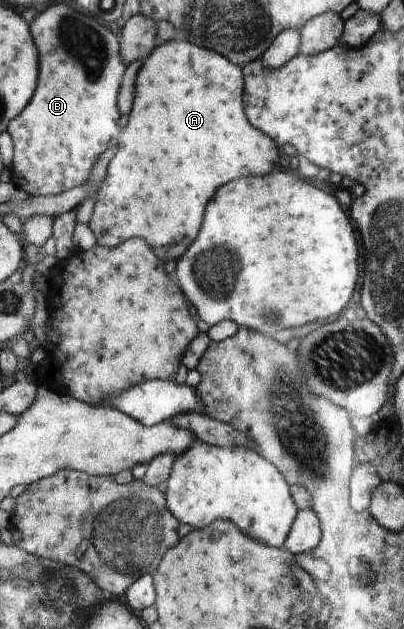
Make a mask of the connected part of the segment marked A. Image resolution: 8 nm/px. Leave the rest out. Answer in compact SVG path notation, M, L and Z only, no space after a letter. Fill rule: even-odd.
M169 41L169 43L163 42L159 47L157 45L153 48L151 55L144 60L145 65L139 68L137 73L137 79L135 79L135 101L133 101L133 111L129 115L129 123L127 127L121 131L121 137L117 139L117 153L115 157L111 159L109 163L109 173L106 178L100 183L98 190L96 191L94 210L89 220L88 226L93 235L96 237L96 243L102 246L117 247L124 243L124 241L131 240L131 237L141 237L145 241L149 241L149 245L153 245L153 249L161 251L161 257L165 257L165 261L169 259L179 259L185 249L195 241L197 233L199 233L199 227L201 227L201 221L203 221L203 211L205 211L205 205L211 201L213 193L237 179L237 177L245 177L245 175L267 175L273 171L277 159L279 159L279 151L277 151L276 141L271 141L269 137L265 137L265 133L261 133L259 129L253 129L245 117L245 111L243 111L243 73L241 73L241 67L229 63L223 55L215 55L213 51L209 49L201 49L197 45L191 45L187 41ZM169 247L181 247L179 253L167 253Z

